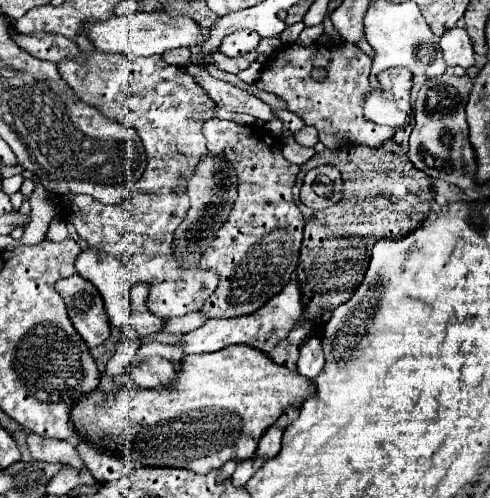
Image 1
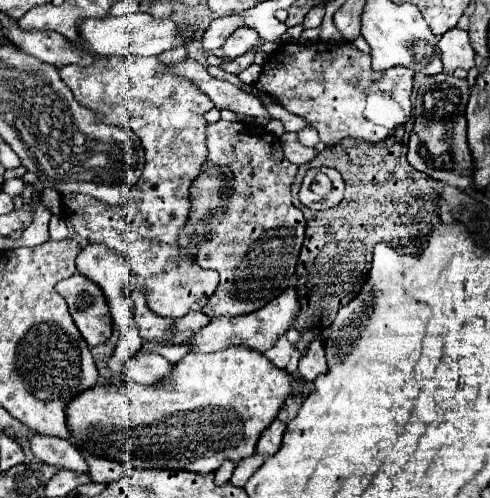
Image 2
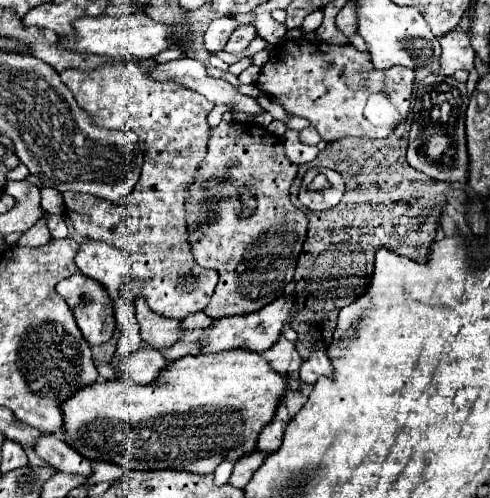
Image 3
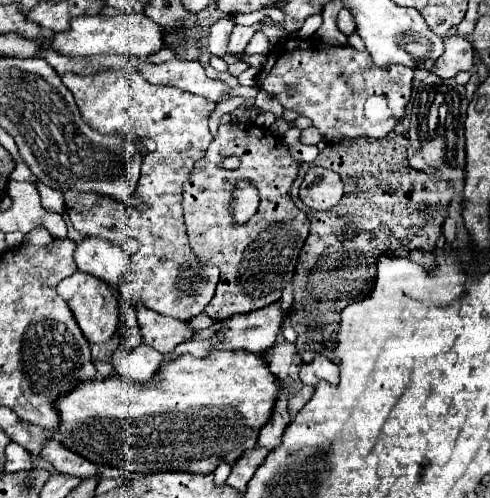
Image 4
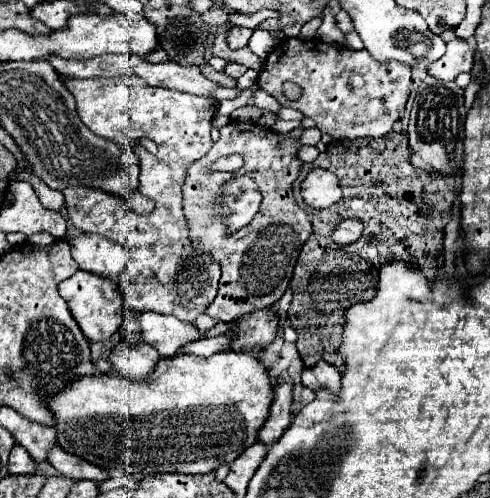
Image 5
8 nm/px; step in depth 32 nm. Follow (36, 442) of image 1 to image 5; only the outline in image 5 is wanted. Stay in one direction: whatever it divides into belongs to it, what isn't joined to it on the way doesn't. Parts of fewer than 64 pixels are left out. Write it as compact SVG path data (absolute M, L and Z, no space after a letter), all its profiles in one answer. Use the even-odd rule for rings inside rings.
M54 444L52 448L48 448L48 462L62 474L68 478L76 478L76 480L94 480L94 482L102 482L108 478L108 474L104 470L100 470L98 466L82 460L80 456L74 456L70 452L64 452L58 444Z

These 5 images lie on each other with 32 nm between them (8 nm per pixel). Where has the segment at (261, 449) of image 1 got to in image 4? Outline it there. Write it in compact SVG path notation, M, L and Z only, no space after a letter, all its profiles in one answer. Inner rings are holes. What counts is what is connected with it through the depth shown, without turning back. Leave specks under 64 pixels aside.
M284 386L278 394L278 400L276 400L276 406L274 406L274 414L272 414L272 420L260 430L260 436L258 436L258 446L264 446L268 450L274 450L280 442L282 442L282 434L290 422L290 416L288 416L288 386Z

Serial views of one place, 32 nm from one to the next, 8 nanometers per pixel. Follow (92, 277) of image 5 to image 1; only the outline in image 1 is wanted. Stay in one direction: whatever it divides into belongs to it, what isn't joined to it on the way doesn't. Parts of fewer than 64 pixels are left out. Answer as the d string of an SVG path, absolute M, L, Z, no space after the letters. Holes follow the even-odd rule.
M74 274L56 282L58 294L64 298L68 318L88 348L100 346L110 336L110 324L100 294L82 276Z

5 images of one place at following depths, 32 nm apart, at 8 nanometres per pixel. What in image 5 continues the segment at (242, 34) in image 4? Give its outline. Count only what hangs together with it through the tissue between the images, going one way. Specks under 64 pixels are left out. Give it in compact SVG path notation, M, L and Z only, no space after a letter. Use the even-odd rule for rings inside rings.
M232 26L230 32L228 32L228 46L232 46L232 50L236 50L236 48L244 48L244 46L248 44L252 32L254 32L254 30L250 30L250 28Z

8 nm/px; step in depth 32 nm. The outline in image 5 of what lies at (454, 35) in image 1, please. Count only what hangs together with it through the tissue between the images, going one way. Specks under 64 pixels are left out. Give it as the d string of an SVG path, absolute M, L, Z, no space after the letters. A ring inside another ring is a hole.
M454 38L446 44L446 54L430 64L428 74L440 80L454 80L460 72L472 72L472 68L474 68L472 46L462 38Z

